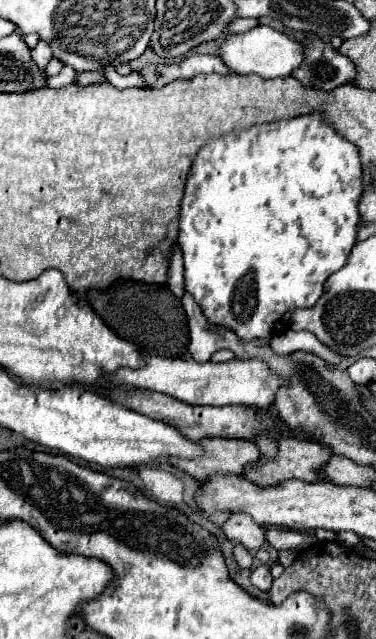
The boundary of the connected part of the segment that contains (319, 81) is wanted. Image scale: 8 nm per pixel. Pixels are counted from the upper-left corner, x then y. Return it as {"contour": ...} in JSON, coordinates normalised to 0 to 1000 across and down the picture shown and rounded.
{"contour":[[[814,66],[814,91],[777,119],[819,138],[883,141],[915,128],[941,128],[952,113],[941,100],[904,81],[888,81],[878,69]]]}

